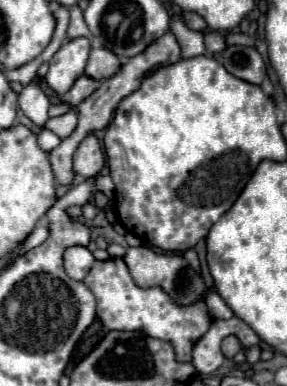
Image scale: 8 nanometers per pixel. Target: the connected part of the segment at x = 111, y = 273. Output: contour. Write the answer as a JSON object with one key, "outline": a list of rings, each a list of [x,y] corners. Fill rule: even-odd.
{"outline":[[[112,257],[106,261],[96,261],[90,269],[84,285],[96,297],[96,315],[102,321],[106,331],[124,329],[124,331],[144,331],[150,337],[170,341],[176,349],[176,357],[180,361],[190,361],[192,345],[208,331],[210,315],[208,309],[200,309],[200,305],[192,307],[176,307],[172,299],[162,289],[142,289],[134,283],[126,263],[122,257]]]}

